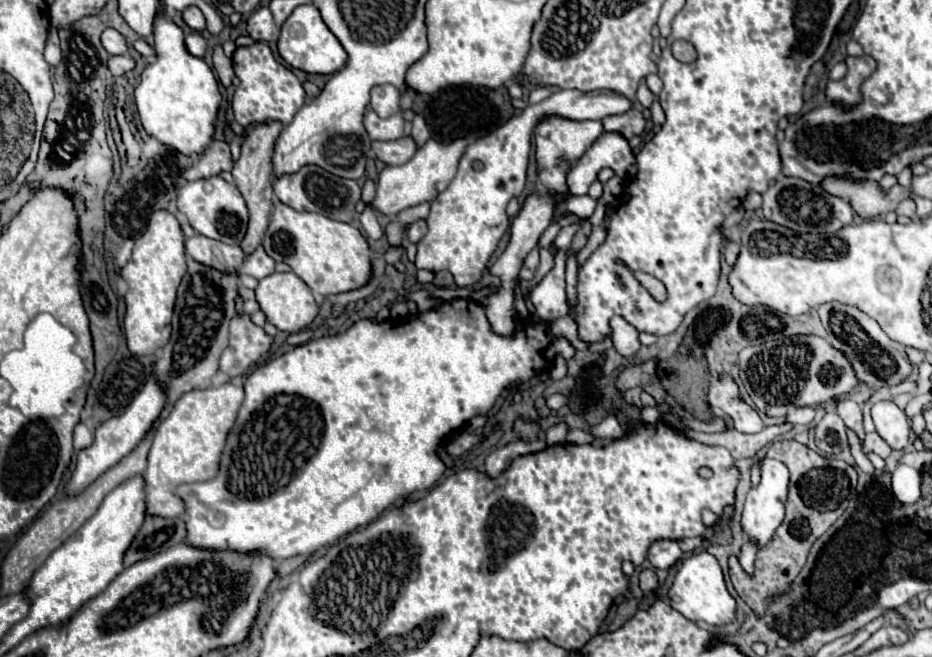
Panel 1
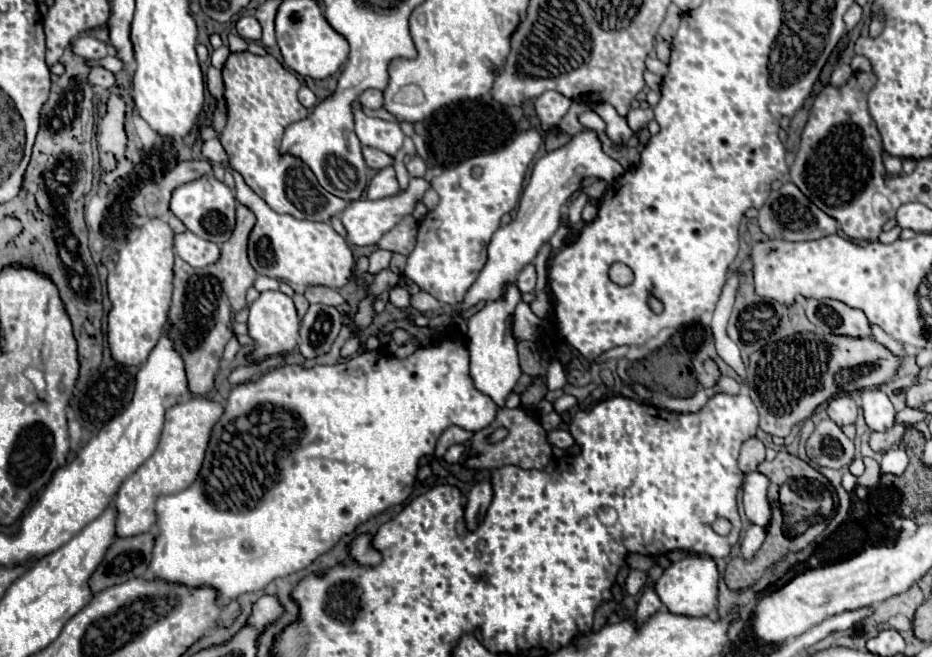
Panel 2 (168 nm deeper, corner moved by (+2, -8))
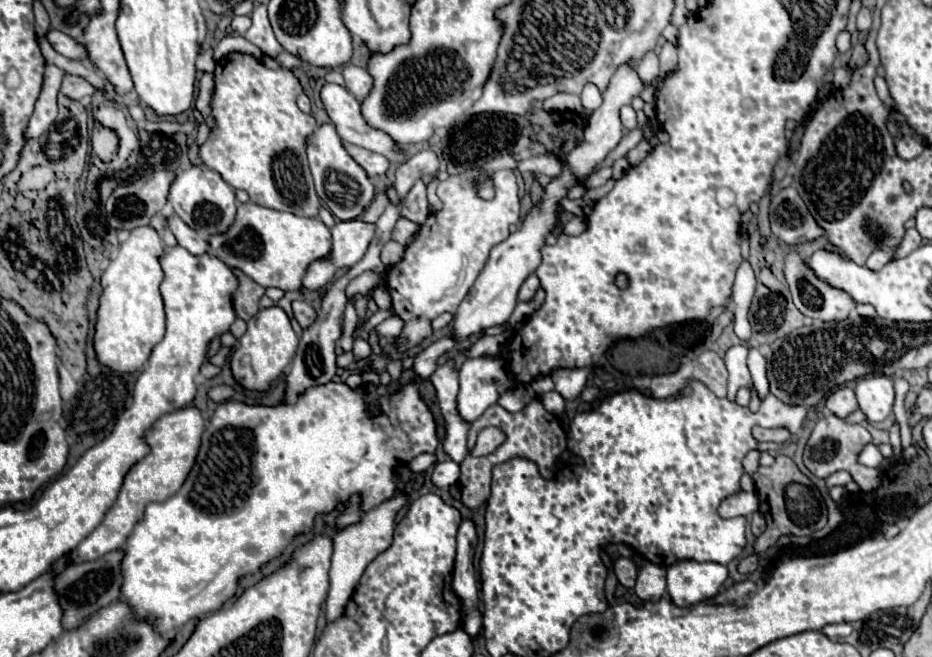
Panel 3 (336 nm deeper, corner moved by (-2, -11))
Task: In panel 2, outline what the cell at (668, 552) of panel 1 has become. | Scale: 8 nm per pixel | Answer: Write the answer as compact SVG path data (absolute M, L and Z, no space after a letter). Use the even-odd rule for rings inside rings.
M688 554L686 558L672 562L656 582L656 592L662 604L672 614L684 616L710 616L716 610L718 600L718 570L716 562L710 556Z

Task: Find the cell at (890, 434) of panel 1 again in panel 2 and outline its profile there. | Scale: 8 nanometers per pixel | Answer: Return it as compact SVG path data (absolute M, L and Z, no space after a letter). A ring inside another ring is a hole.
M864 388L860 390L860 400L862 400L862 410L864 410L864 418L866 424L872 430L884 432L888 428L894 426L894 406L890 402L890 398L880 390L880 388Z

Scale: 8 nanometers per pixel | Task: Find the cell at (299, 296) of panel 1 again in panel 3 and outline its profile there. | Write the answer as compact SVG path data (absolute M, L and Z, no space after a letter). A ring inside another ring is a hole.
M278 305L260 309L256 323L248 323L248 331L240 339L240 347L232 353L232 373L246 389L264 391L290 365L298 347L298 337L290 325L290 317Z

